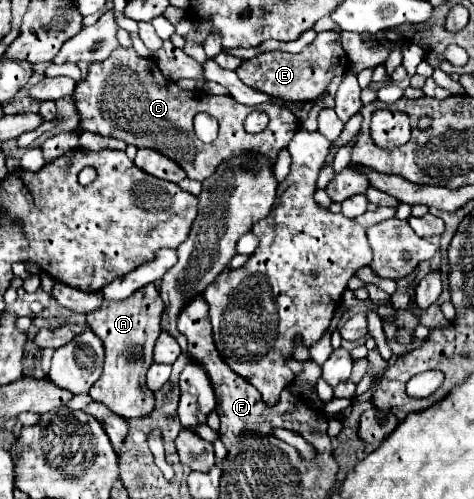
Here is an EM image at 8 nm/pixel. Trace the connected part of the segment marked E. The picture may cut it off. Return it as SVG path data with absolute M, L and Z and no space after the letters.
M320 32L316 40L306 46L300 54L288 52L264 52L252 60L246 60L238 70L238 78L252 90L264 92L268 96L292 100L292 102L310 102L322 96L334 76L344 74L348 68L346 52L338 40L336 32Z

